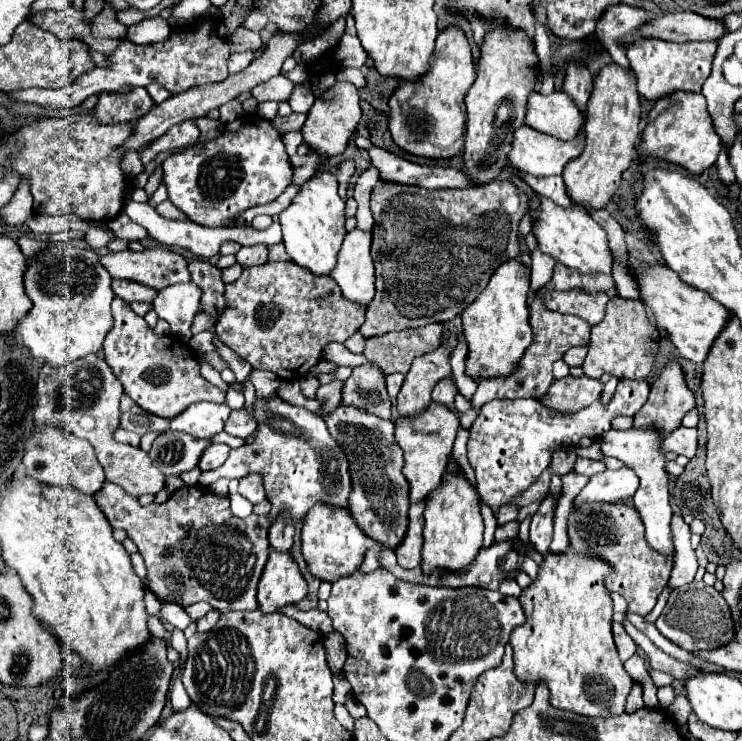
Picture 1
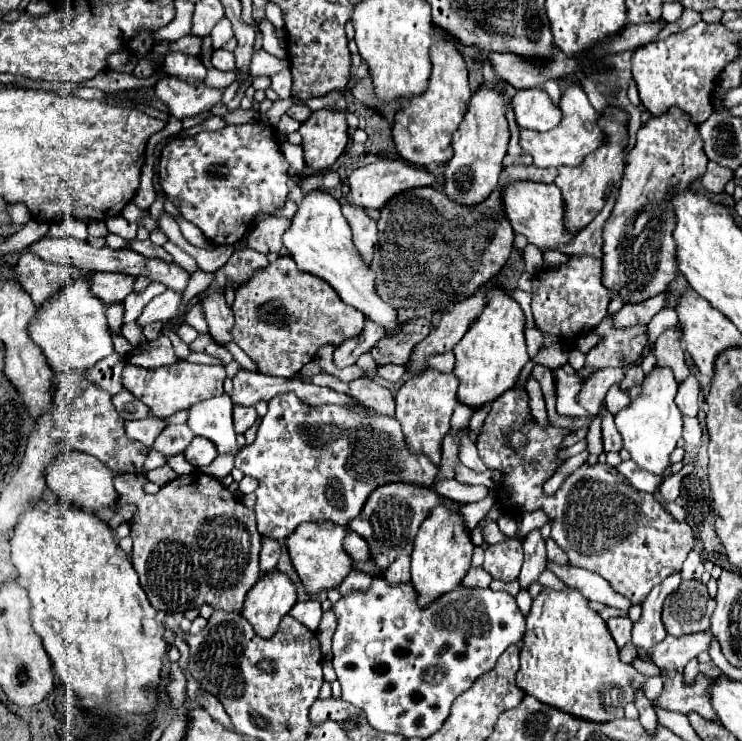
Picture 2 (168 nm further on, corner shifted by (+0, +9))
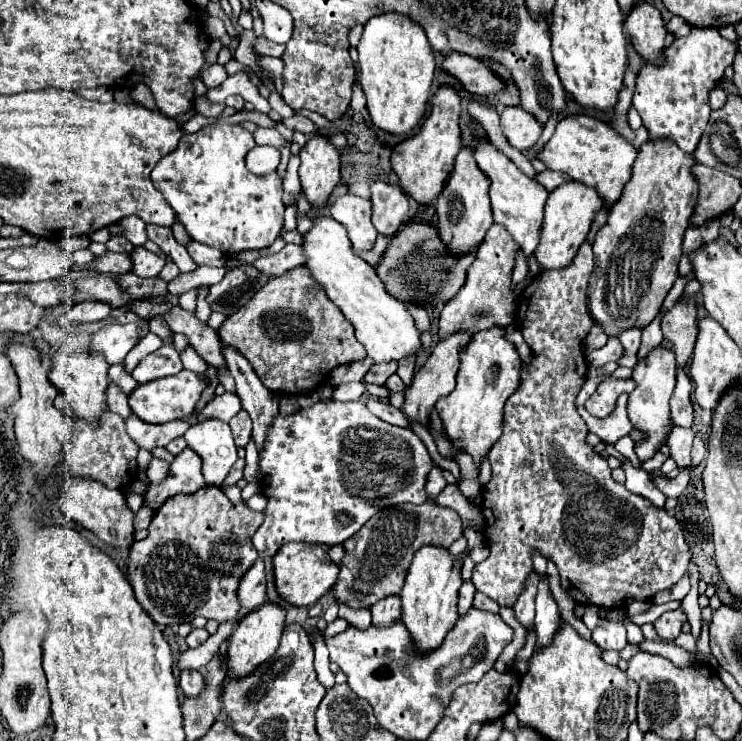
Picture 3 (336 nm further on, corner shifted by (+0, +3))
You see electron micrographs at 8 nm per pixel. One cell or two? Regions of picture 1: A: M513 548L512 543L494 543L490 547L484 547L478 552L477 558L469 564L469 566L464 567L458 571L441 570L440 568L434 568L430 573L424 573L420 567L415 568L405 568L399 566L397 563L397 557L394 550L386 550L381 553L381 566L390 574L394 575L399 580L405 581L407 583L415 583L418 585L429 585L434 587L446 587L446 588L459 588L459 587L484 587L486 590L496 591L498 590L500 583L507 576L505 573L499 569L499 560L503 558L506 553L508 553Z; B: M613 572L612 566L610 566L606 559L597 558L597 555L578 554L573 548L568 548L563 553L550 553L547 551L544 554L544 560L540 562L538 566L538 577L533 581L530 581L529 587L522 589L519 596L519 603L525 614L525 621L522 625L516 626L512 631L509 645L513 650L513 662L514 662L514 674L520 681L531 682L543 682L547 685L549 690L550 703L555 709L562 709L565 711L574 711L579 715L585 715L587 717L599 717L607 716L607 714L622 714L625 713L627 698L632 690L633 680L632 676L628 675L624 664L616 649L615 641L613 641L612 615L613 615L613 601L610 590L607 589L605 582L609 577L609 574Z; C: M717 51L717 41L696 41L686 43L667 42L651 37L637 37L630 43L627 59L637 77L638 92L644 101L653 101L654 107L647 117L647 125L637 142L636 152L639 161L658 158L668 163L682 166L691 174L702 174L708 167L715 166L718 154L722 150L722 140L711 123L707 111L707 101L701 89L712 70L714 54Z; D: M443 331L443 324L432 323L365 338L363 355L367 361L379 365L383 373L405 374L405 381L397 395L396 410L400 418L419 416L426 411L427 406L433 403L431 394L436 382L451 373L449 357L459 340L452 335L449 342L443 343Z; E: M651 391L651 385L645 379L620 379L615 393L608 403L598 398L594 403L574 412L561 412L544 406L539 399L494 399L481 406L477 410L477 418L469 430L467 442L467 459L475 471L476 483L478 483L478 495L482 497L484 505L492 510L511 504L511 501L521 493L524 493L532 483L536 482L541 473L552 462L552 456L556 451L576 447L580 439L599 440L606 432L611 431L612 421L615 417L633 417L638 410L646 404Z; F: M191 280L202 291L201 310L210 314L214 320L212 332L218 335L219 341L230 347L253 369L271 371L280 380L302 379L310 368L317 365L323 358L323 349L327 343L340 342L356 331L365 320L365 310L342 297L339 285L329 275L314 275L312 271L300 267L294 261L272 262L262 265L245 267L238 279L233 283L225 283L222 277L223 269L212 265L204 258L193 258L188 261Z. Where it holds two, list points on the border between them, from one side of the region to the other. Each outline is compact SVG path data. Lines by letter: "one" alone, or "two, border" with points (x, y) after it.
A: one
B: one
C: two, border (700, 92), (676, 90), (658, 98), (654, 102)
D: two, border (443, 343), (434, 350), (419, 355), (410, 364), (410, 368), (405, 374)
E: one
F: two, border (225, 284), (223, 293), (225, 306), (216, 322)

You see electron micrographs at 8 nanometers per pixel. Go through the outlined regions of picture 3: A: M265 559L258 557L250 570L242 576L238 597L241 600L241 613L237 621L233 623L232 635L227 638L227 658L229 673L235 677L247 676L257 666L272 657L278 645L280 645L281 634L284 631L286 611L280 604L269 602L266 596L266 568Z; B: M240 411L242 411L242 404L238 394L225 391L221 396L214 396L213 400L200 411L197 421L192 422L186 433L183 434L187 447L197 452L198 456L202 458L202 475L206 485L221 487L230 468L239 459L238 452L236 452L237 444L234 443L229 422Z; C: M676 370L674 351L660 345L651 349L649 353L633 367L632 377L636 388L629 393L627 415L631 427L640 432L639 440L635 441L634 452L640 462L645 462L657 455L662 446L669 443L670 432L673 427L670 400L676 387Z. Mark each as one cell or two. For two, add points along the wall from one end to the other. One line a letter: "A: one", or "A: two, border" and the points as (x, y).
A: two, border (267, 601), (264, 601), (237, 619)
B: two, border (197, 421), (215, 417), (228, 423)
C: one

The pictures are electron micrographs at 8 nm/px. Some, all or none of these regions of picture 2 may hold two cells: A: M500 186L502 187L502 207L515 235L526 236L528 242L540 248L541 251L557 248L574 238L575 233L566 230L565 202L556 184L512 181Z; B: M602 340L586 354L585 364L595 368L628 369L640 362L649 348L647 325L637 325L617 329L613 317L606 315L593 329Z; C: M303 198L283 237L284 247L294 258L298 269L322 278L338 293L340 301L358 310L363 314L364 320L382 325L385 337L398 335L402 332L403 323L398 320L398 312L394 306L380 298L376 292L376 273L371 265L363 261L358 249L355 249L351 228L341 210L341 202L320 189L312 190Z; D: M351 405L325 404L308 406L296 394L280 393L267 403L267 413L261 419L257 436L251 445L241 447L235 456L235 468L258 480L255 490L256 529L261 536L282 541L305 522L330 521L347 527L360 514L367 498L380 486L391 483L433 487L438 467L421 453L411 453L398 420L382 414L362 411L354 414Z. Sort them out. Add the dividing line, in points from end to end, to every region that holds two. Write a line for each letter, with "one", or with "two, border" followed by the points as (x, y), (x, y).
A: one
B: one
C: one
D: one

